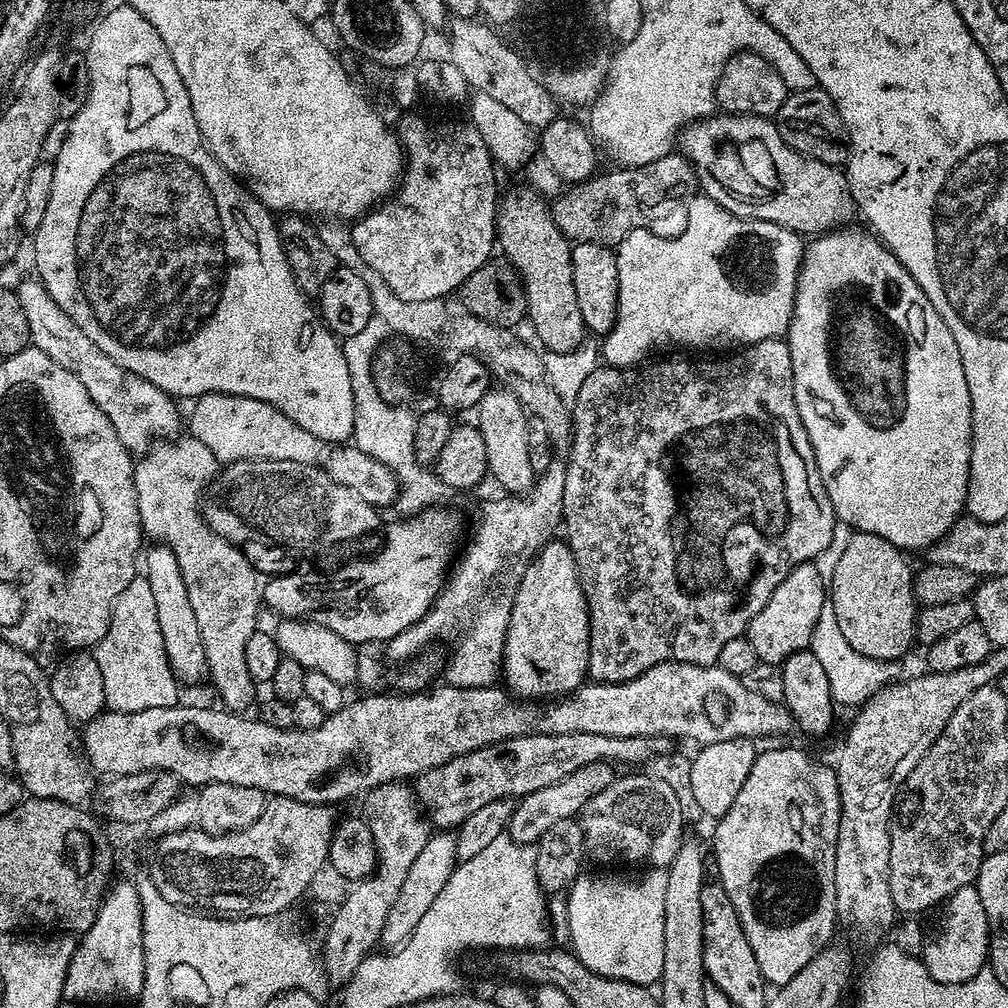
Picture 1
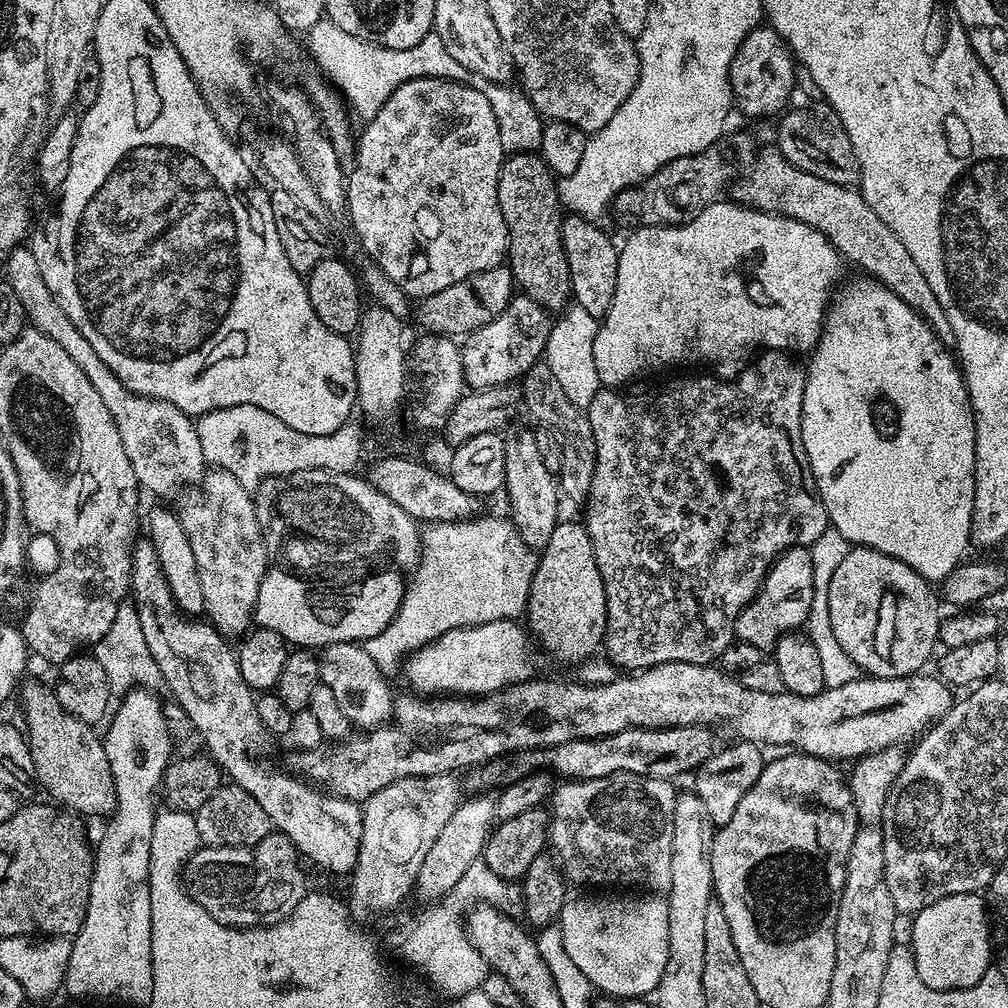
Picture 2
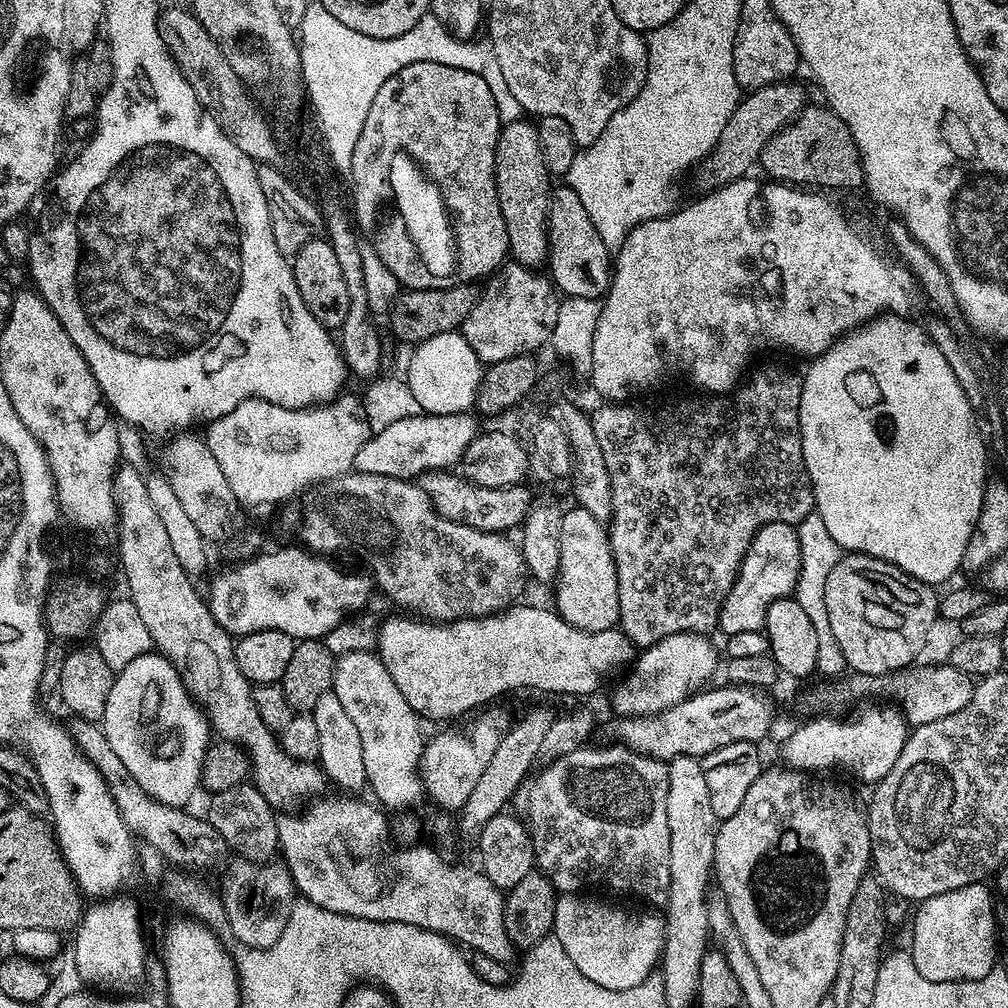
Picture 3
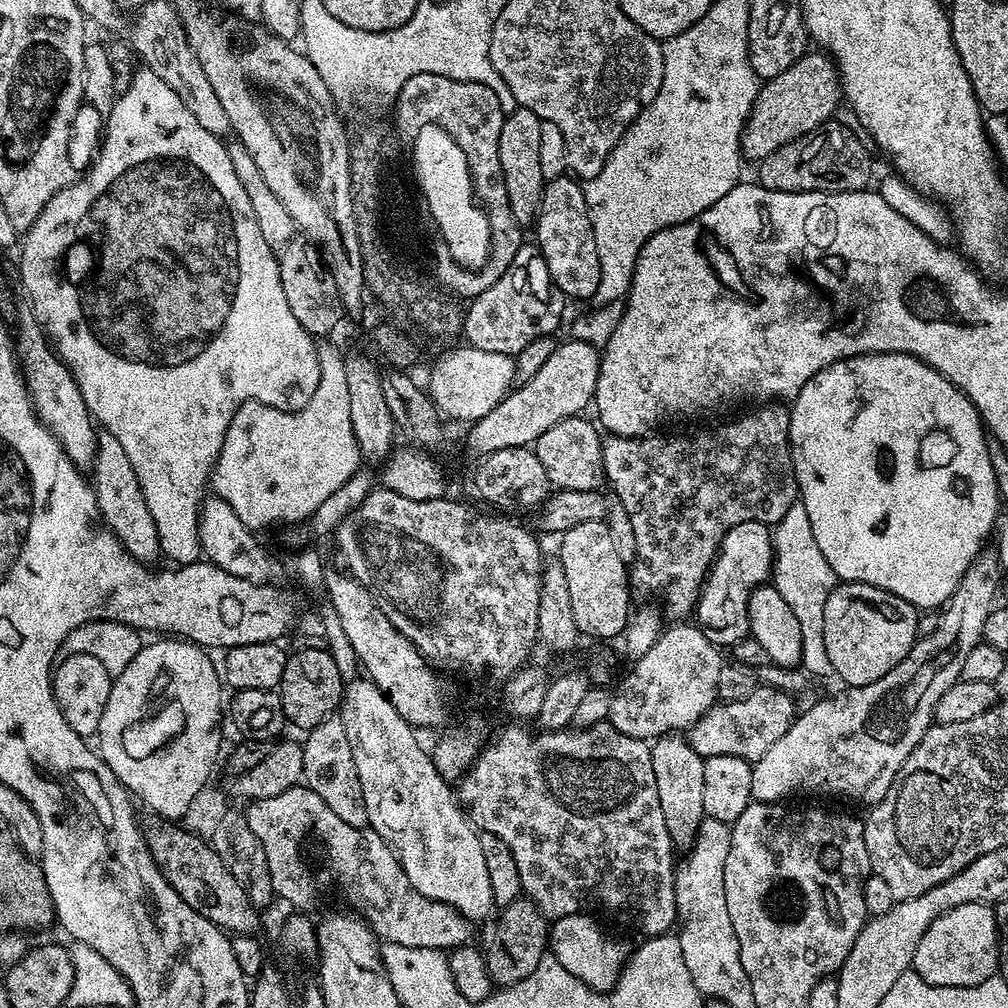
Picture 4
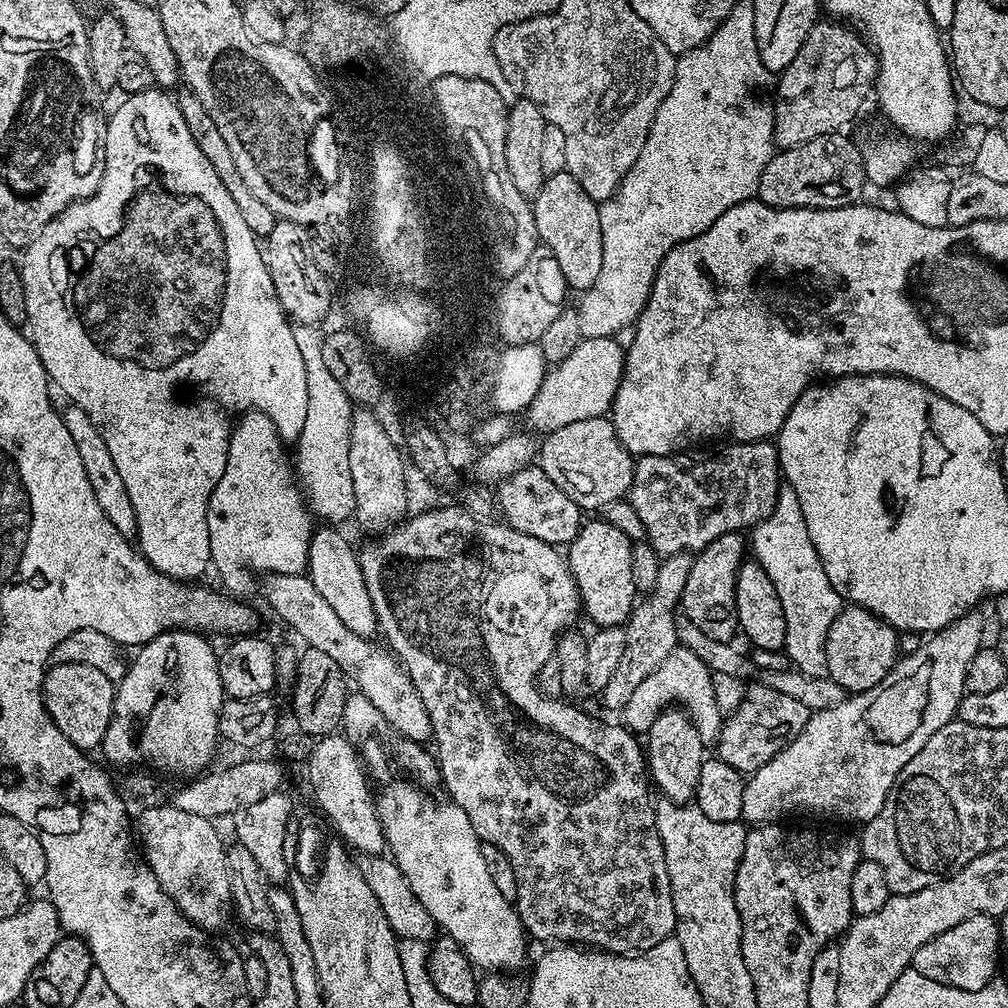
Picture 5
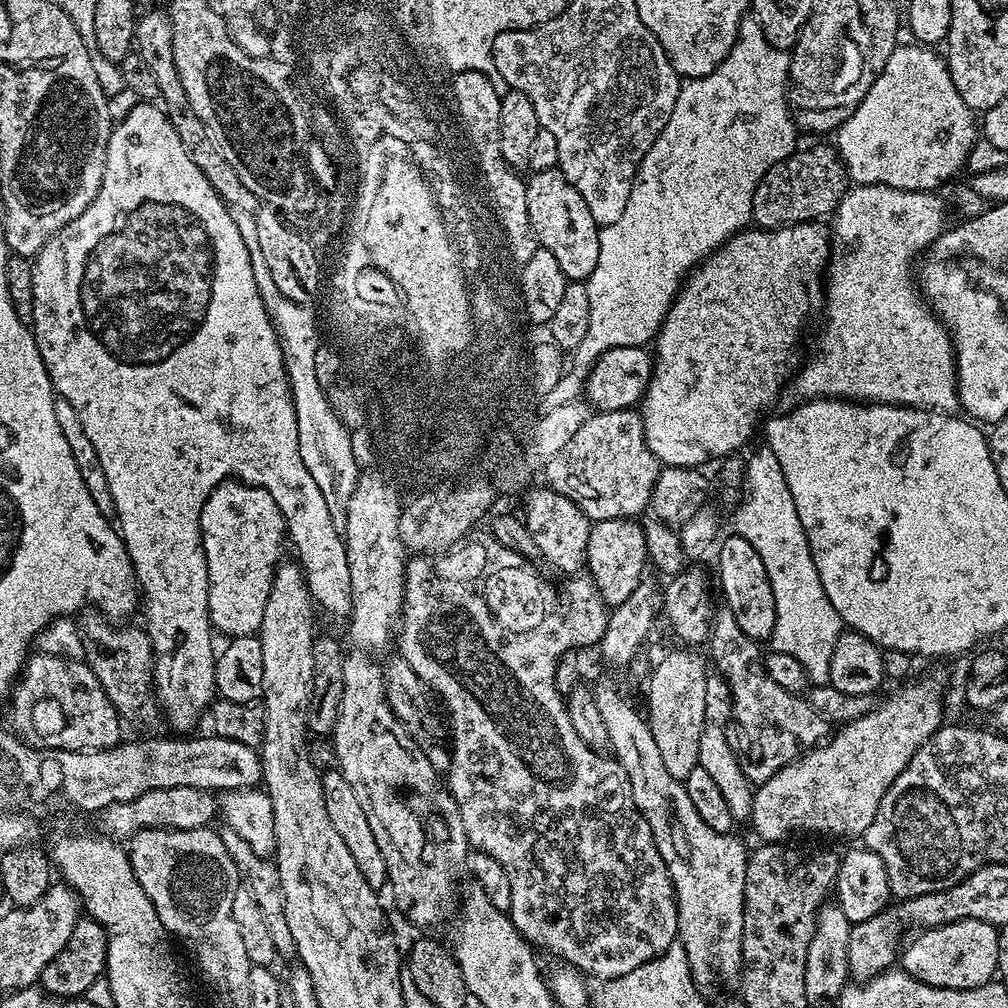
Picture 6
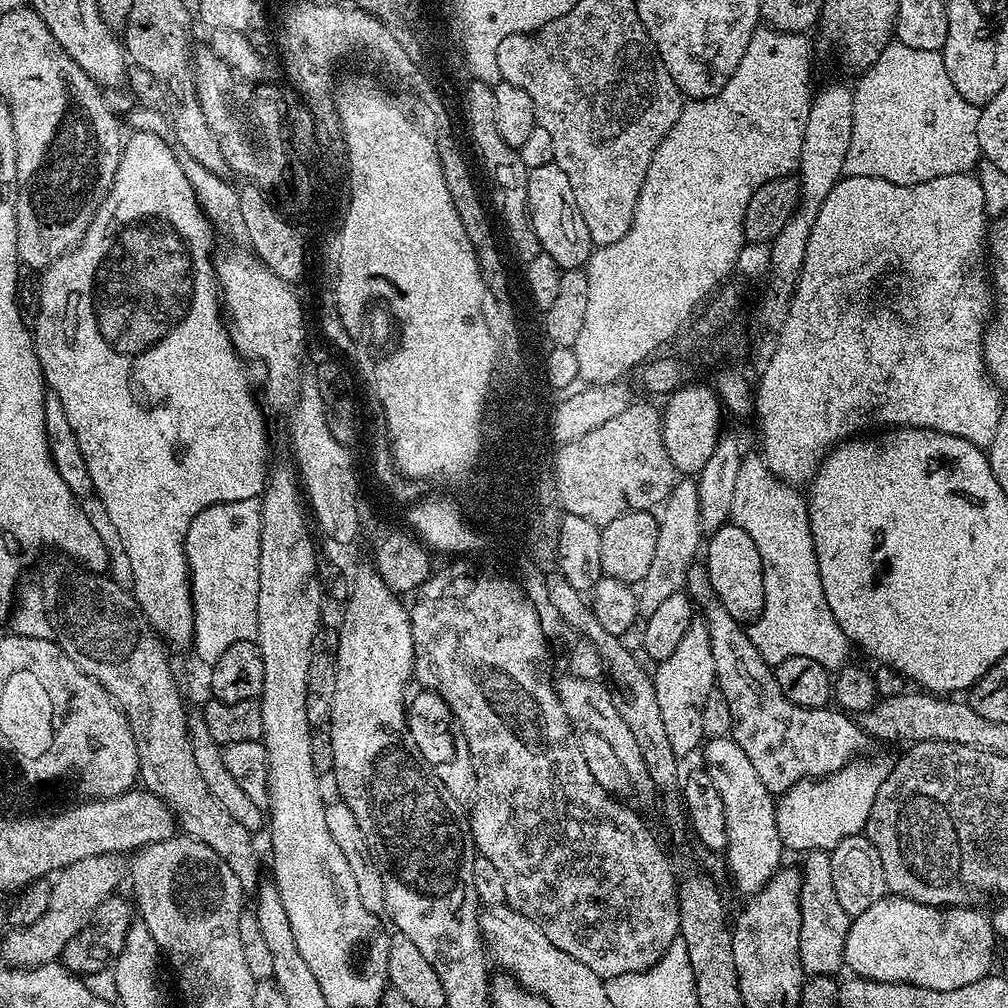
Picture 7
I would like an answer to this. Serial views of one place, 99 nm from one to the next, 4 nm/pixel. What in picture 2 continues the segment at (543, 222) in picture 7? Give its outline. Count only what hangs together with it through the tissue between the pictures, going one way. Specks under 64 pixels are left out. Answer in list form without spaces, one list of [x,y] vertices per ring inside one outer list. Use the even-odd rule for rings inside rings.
[[[571,214],[565,215],[560,225],[566,266],[570,270],[571,299],[576,306],[597,318],[602,318],[610,310],[618,278],[617,245],[612,245],[611,238],[600,227],[599,223]]]

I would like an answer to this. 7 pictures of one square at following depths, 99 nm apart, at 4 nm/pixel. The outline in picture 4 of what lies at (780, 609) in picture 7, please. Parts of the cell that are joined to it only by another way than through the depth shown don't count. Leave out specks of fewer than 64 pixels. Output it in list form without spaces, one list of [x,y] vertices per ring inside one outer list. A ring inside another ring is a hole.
[[[797,502],[782,514],[782,518],[775,521],[772,533],[772,574],[771,583],[786,598],[790,610],[794,610],[794,618],[798,618],[798,626],[802,626],[802,658],[800,664],[803,671],[809,677],[833,675],[830,666],[830,658],[826,655],[826,638],[824,637],[824,615],[826,614],[826,598],[830,598],[832,589],[836,587],[838,581],[830,562],[826,562],[826,557],[822,555],[822,550],[818,550],[818,542],[814,542],[814,530],[810,526],[810,517],[806,514],[804,505]]]

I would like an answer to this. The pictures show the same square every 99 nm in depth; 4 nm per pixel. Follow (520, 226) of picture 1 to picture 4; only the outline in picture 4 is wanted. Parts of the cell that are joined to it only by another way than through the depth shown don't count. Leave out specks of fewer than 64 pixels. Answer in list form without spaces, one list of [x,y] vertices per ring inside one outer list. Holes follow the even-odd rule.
[[[518,107],[502,122],[502,134],[498,138],[498,158],[504,182],[504,192],[508,195],[508,205],[517,225],[531,225],[540,211],[540,199],[544,193],[545,178],[542,174],[538,155],[538,138],[542,135],[541,118],[534,110]]]

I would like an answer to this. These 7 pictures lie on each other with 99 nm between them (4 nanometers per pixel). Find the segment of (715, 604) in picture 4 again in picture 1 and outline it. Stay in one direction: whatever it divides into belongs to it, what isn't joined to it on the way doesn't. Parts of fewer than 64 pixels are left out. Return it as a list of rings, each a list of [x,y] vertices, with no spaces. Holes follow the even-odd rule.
[[[815,562],[799,564],[774,590],[770,602],[758,610],[756,617],[748,624],[746,633],[750,646],[758,650],[758,658],[768,666],[783,665],[786,658],[795,652],[803,652],[812,643],[814,628],[818,618],[829,603],[830,592],[826,587],[826,577],[818,570]]]

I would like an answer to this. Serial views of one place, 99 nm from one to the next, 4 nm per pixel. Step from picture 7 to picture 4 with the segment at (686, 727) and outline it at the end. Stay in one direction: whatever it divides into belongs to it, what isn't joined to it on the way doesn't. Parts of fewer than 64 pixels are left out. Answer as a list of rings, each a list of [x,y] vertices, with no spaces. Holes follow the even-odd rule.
[[[680,734],[659,737],[651,745],[654,762],[654,782],[658,782],[658,802],[662,806],[662,818],[666,818],[666,830],[677,849],[687,850],[696,840],[696,831],[706,819],[702,806],[702,789],[706,777],[702,775],[705,757],[689,746]]]

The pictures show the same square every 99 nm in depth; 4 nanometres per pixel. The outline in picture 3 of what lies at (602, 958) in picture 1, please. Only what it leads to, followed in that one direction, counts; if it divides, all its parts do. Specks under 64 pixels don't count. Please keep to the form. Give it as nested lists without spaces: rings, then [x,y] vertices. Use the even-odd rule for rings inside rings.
[[[564,894],[557,899],[556,909],[554,910],[554,922],[552,923],[552,932],[558,942],[562,942],[562,950],[566,950],[566,958],[570,958],[570,962],[574,962],[574,966],[582,973],[582,975],[590,982],[594,982],[600,988],[605,988],[610,992],[626,992],[631,988],[646,982],[646,978],[653,975],[654,969],[652,968],[661,963],[662,953],[664,950],[664,921],[658,915],[651,916],[648,912],[623,912],[620,908],[611,908],[608,904],[600,904],[595,908],[592,904],[587,904],[587,899],[577,898],[572,894]]]

